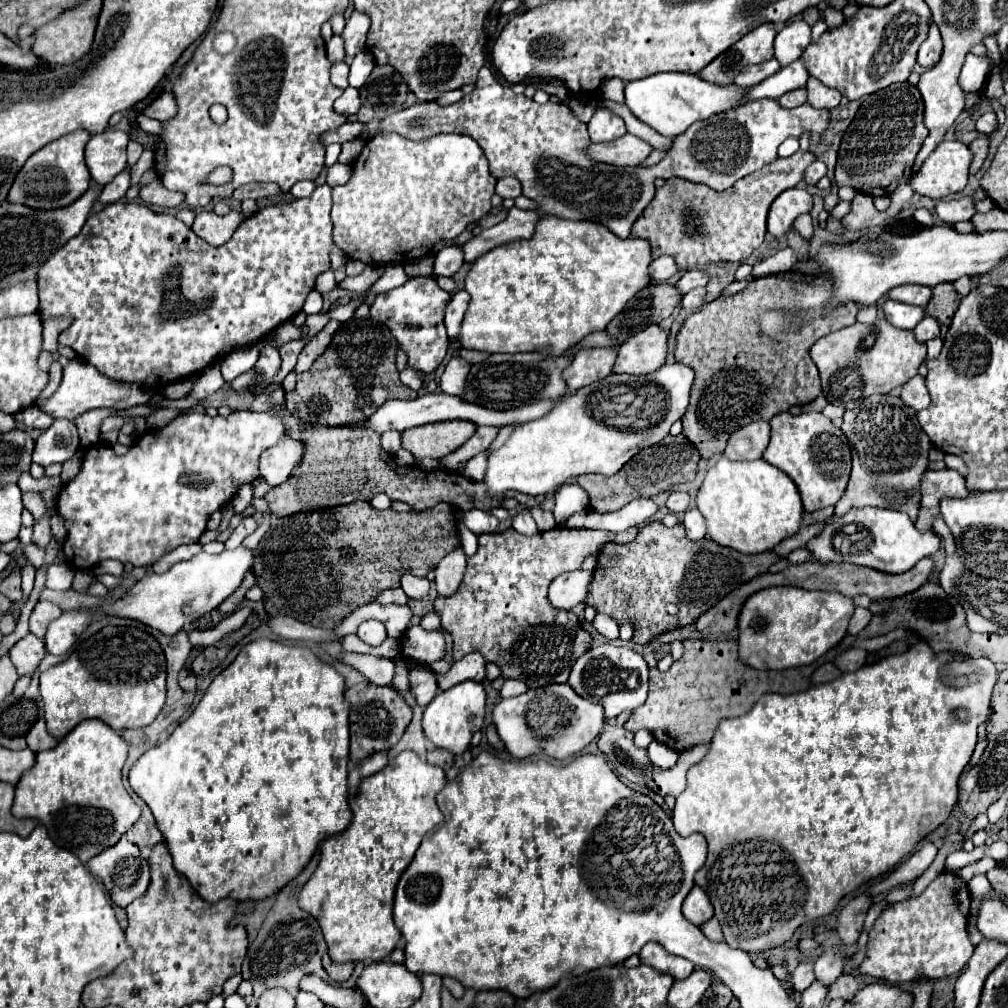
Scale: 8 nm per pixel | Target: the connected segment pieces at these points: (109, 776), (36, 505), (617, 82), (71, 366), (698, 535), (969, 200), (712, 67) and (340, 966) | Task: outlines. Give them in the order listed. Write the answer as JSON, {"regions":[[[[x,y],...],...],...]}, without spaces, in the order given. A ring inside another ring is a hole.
{"regions":[[[[86,719],[74,727],[58,745],[50,751],[36,753],[36,765],[28,775],[22,775],[22,779],[16,785],[16,797],[12,813],[16,817],[36,817],[44,823],[48,829],[50,839],[64,847],[66,851],[72,851],[76,857],[80,857],[82,863],[92,859],[94,855],[102,853],[104,849],[112,847],[120,841],[120,837],[140,819],[140,807],[134,803],[134,799],[128,795],[128,791],[122,785],[122,767],[128,757],[128,743],[122,739],[118,731],[114,731],[110,725],[106,725],[100,719]]],[[[24,493],[24,507],[30,513],[34,513],[36,519],[40,519],[40,515],[48,510],[47,507],[44,507],[44,501],[42,501],[42,497],[38,493]]],[[[620,77],[608,79],[606,83],[602,83],[602,87],[598,89],[600,97],[604,99],[612,99],[612,101],[624,101],[624,81]]],[[[72,359],[64,367],[64,375],[62,375],[60,387],[54,391],[52,397],[44,399],[38,405],[38,409],[48,413],[54,419],[58,419],[58,417],[76,419],[78,415],[82,415],[82,413],[86,413],[90,409],[102,409],[102,407],[126,409],[126,407],[134,407],[134,405],[144,405],[144,403],[148,403],[148,399],[150,399],[150,393],[144,391],[142,387],[128,385],[128,383],[116,383],[114,379],[108,379],[108,377],[100,375],[92,365],[84,363],[82,359]],[[144,393],[146,393],[146,397],[144,397]]],[[[692,507],[692,509],[688,509],[686,513],[684,513],[684,527],[686,527],[686,535],[688,535],[688,539],[692,539],[692,541],[700,541],[700,539],[706,539],[706,521],[704,521],[704,517],[702,517],[702,513],[696,509],[696,507]]],[[[982,189],[974,197],[962,197],[962,199],[952,199],[952,201],[938,201],[936,205],[936,215],[942,219],[946,225],[956,225],[960,221],[970,221],[972,215],[976,213],[974,209],[974,199],[986,197]]],[[[764,23],[756,27],[754,31],[746,33],[738,43],[734,43],[728,51],[720,53],[712,63],[708,63],[698,75],[700,79],[716,85],[732,85],[736,75],[746,67],[754,63],[762,63],[774,55],[772,43],[774,43],[776,29],[770,23]]],[[[328,955],[322,957],[322,965],[324,965],[324,971],[330,975],[330,979],[338,983],[344,983],[354,969],[354,963],[334,963]]]]}

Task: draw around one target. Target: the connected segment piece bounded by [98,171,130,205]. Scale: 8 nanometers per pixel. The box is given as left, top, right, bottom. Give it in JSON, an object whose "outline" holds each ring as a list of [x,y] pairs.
{"outline":[[[122,171],[112,183],[104,185],[102,195],[100,195],[98,201],[100,201],[102,205],[110,205],[110,203],[122,199],[124,193],[128,191],[128,187],[130,187],[130,173],[128,173],[128,171]]]}

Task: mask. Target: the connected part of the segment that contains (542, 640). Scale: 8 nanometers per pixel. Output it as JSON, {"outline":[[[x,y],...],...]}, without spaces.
{"outline":[[[556,527],[534,537],[520,535],[514,529],[480,535],[478,551],[468,559],[458,591],[434,601],[441,627],[453,639],[452,661],[478,651],[486,661],[496,663],[506,679],[524,681],[534,689],[566,683],[572,663],[590,649],[592,635],[582,629],[572,611],[560,611],[548,603],[548,585],[558,575],[580,569],[584,559],[600,551],[608,541],[630,543],[636,533],[638,527],[622,533]]]}

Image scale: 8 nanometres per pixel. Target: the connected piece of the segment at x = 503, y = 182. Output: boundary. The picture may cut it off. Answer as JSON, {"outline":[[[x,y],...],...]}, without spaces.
{"outline":[[[504,177],[496,183],[496,193],[502,197],[502,199],[516,199],[520,193],[522,193],[522,187],[520,187],[520,181],[514,179],[514,177]]]}

